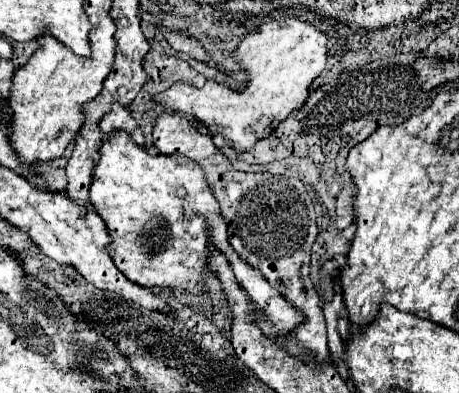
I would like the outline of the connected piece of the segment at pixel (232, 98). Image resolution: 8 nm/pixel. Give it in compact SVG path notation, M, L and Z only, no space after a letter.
M301 19L271 21L271 23L264 23L261 27L257 27L253 33L249 33L233 51L235 63L247 73L247 81L241 89L233 89L231 85L217 83L213 79L207 79L201 89L195 85L177 81L163 93L153 95L153 101L155 105L163 109L195 113L195 119L201 121L209 129L209 135L221 135L239 153L251 151L255 143L259 143L261 139L273 133L273 131L267 131L271 123L281 123L291 111L303 105L311 81L325 69L325 55L327 55L327 37L321 31L317 31L311 23L305 23Z

